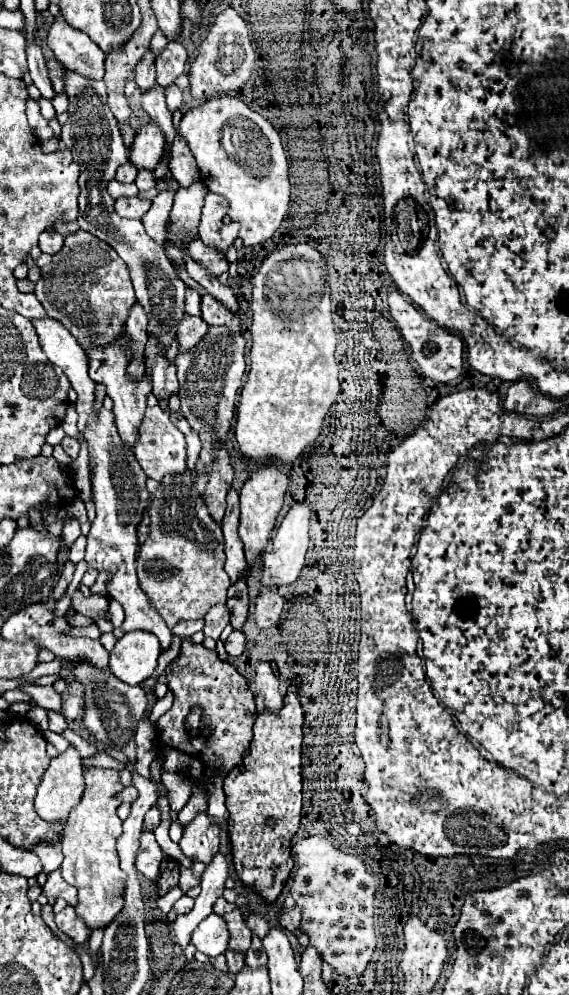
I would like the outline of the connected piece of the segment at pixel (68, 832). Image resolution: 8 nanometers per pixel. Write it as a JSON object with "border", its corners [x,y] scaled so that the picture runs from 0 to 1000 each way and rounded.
{"border":[[[151,772],[148,784],[151,792],[144,804],[127,812],[109,836],[109,882],[137,892],[134,919],[158,935],[176,935],[186,933],[218,913],[218,876],[211,874],[204,856],[204,842],[214,838],[214,824],[204,818],[204,812],[211,810],[204,796],[218,790],[204,782],[200,774],[179,772]]]}

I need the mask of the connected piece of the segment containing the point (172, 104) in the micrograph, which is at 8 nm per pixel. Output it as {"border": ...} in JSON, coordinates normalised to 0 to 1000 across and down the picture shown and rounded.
{"border":[[[299,84],[295,88],[288,88],[288,94],[292,94],[292,105],[295,105],[299,113],[316,111],[316,107],[320,107],[320,90],[313,86]]]}

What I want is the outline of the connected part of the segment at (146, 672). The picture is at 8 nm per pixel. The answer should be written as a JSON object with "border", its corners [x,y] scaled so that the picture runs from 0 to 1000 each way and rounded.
{"border":[[[221,635],[193,655],[193,673],[221,687],[246,687],[274,673],[285,651],[271,637]]]}

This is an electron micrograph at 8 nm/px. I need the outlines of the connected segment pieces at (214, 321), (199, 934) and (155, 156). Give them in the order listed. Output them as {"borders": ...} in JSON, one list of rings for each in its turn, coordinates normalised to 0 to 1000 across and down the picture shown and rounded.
{"borders":[[[[369,295],[355,297],[355,322],[366,328],[401,328],[408,320],[408,314],[387,308],[387,304],[380,304]]],[[[383,919],[362,921],[337,939],[337,949],[348,957],[362,961],[383,961],[397,957],[401,951],[401,933],[397,927]]],[[[264,123],[239,133],[225,161],[239,171],[271,173],[285,155],[288,155],[288,137],[281,135],[281,131],[274,131],[274,125]]]]}

